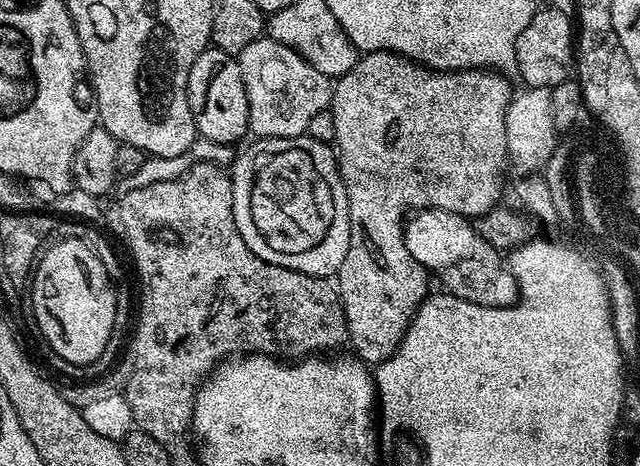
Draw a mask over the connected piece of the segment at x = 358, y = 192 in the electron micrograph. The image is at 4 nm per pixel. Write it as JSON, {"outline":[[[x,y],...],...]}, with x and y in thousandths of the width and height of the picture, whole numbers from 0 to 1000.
{"outline":[[[575,109],[556,124],[545,157],[531,161],[522,172],[514,236],[525,268],[525,294],[520,307],[527,318],[530,378],[536,384],[545,431],[545,466],[555,461],[555,470],[561,470],[561,479],[573,487],[573,504],[580,504],[580,513],[605,513],[605,496],[617,496],[617,487],[631,487],[630,444],[623,444],[623,436],[663,436],[667,446],[673,446],[678,436],[695,440],[695,431],[733,431],[733,466],[756,461],[777,442],[781,433],[780,416],[786,410],[786,356],[794,356],[795,350],[789,303],[789,242],[802,210],[802,193],[798,195],[797,182],[786,170],[791,167],[784,159],[769,157],[761,148],[675,152],[672,144],[647,135],[644,127],[613,109]]]}

